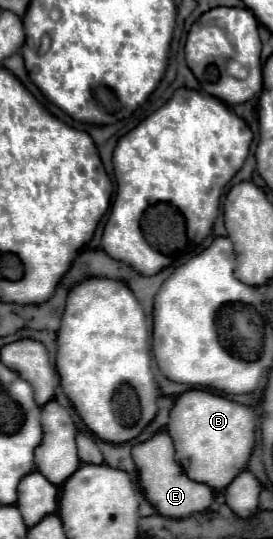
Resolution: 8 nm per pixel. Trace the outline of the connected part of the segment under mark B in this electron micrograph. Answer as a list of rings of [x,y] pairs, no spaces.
[[[190,389],[176,397],[166,429],[174,441],[176,461],[184,467],[186,475],[220,491],[246,467],[254,447],[254,427],[256,415],[250,407],[210,391]]]

